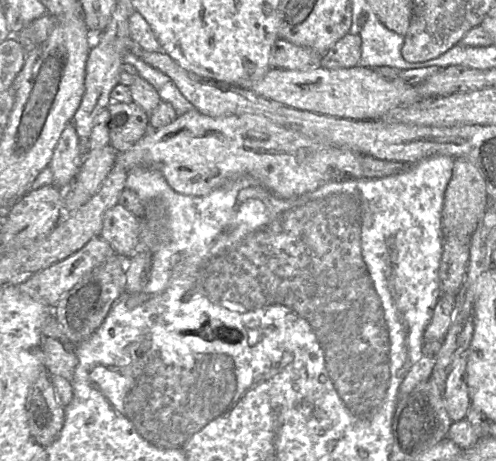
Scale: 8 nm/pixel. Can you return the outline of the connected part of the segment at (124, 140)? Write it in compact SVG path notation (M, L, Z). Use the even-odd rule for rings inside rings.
M112 101L107 109L110 114L109 144L117 152L129 149L148 132L150 114L135 102Z

